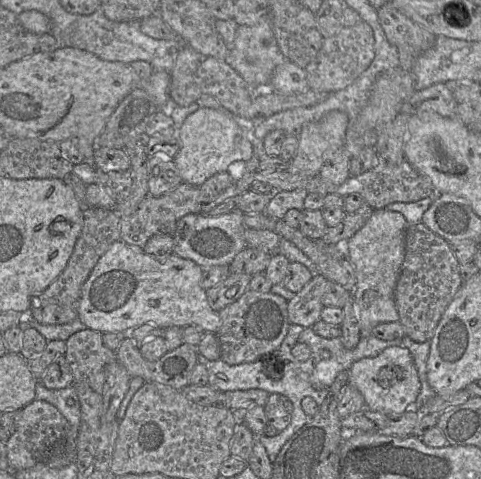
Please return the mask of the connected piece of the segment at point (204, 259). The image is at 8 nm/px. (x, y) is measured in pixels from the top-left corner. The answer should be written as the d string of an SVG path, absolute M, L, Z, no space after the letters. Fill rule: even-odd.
M235 209L229 213L211 217L207 214L187 214L178 220L173 240L173 253L194 261L201 267L229 265L246 246L246 227L243 214Z

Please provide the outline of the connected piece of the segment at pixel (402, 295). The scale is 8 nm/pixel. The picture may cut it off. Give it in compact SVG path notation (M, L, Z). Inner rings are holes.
M422 222L408 225L405 235L405 258L395 287L395 304L399 322L405 333L415 342L430 341L435 329L459 290L462 279L459 262L451 251L450 244L432 232Z

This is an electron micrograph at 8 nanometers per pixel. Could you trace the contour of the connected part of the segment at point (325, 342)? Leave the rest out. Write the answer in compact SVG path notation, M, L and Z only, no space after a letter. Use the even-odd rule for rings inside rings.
M290 324L288 333L279 348L257 361L229 365L221 359L209 360L201 353L197 354L197 359L200 364L205 365L207 368L209 376L207 385L216 390L227 392L261 389L269 393L282 394L292 402L293 412L290 424L275 436L261 435L257 437L265 447L269 460L274 463L284 444L313 418L303 410L301 404L303 398L311 397L320 407L326 399L331 385L341 371L348 370L354 362L363 358L375 357L391 346L405 347L400 339L381 340L372 335L362 337L354 349L348 350L344 347L341 337L327 339L315 333L312 328ZM297 342L305 343L310 348L310 357L305 361L296 360L291 353L293 346ZM321 350L328 350L331 353L330 358L323 360L320 356Z

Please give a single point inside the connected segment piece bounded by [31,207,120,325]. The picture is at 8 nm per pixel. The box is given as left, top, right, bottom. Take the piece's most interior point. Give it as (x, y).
(58, 304)

